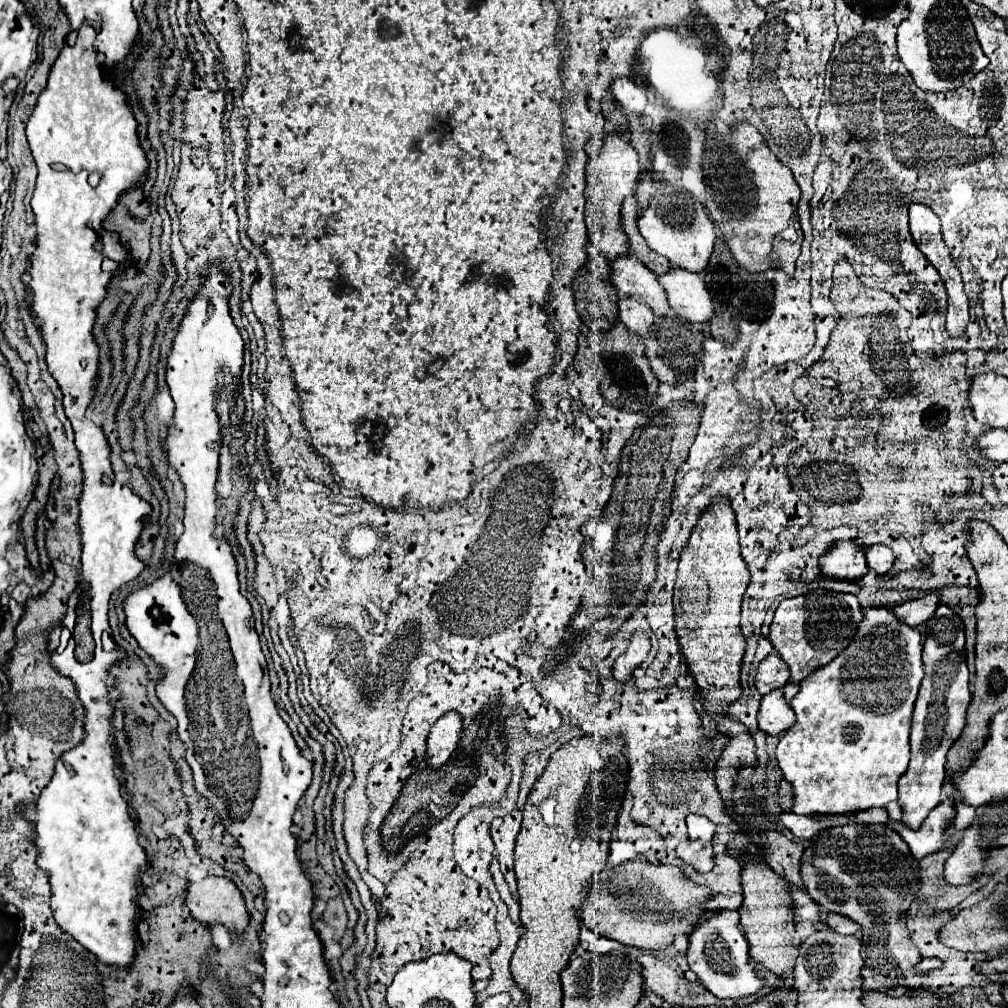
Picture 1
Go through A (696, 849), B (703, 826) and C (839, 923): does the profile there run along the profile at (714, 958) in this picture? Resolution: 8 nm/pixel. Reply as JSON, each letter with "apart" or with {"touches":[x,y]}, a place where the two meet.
{"A":"apart","B":"apart","C":"apart"}

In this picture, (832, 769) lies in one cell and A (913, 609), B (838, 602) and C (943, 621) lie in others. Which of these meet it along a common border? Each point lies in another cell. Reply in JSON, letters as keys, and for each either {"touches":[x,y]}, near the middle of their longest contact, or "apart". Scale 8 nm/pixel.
{"A":{"touches":[902,620]},"B":{"touches":[831,659]},"C":{"touches":[912,716]}}

